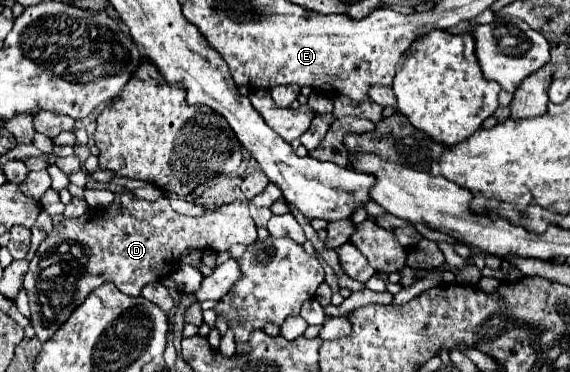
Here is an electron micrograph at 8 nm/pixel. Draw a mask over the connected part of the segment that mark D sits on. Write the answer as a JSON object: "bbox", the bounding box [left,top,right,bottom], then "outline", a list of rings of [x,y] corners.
{"bbox":[23,188,257,342],"outline":[[[123,188],[121,192],[115,192],[115,200],[101,210],[101,216],[99,210],[89,210],[79,218],[63,218],[47,236],[47,248],[37,250],[35,258],[29,262],[29,272],[23,282],[29,292],[31,326],[35,328],[37,338],[41,342],[47,342],[57,332],[57,328],[71,316],[71,312],[89,296],[89,292],[101,286],[103,282],[115,282],[121,292],[129,296],[139,296],[145,284],[169,278],[179,268],[179,258],[185,250],[225,252],[233,244],[255,244],[255,240],[257,226],[249,214],[247,200],[233,200],[231,204],[209,210],[199,218],[191,218],[175,212],[167,196],[149,202],[135,198],[131,190]]]}

